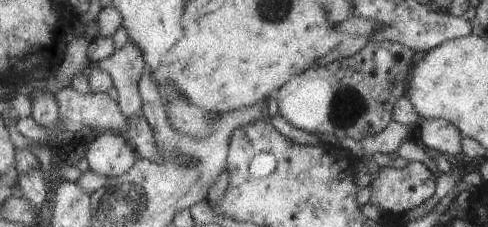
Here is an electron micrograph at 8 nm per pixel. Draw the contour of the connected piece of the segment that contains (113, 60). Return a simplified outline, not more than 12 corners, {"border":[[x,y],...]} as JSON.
{"border":[[129,42],[106,60],[88,62],[74,87],[94,69],[112,78],[116,102],[129,120],[143,113],[139,79],[147,67]]}

